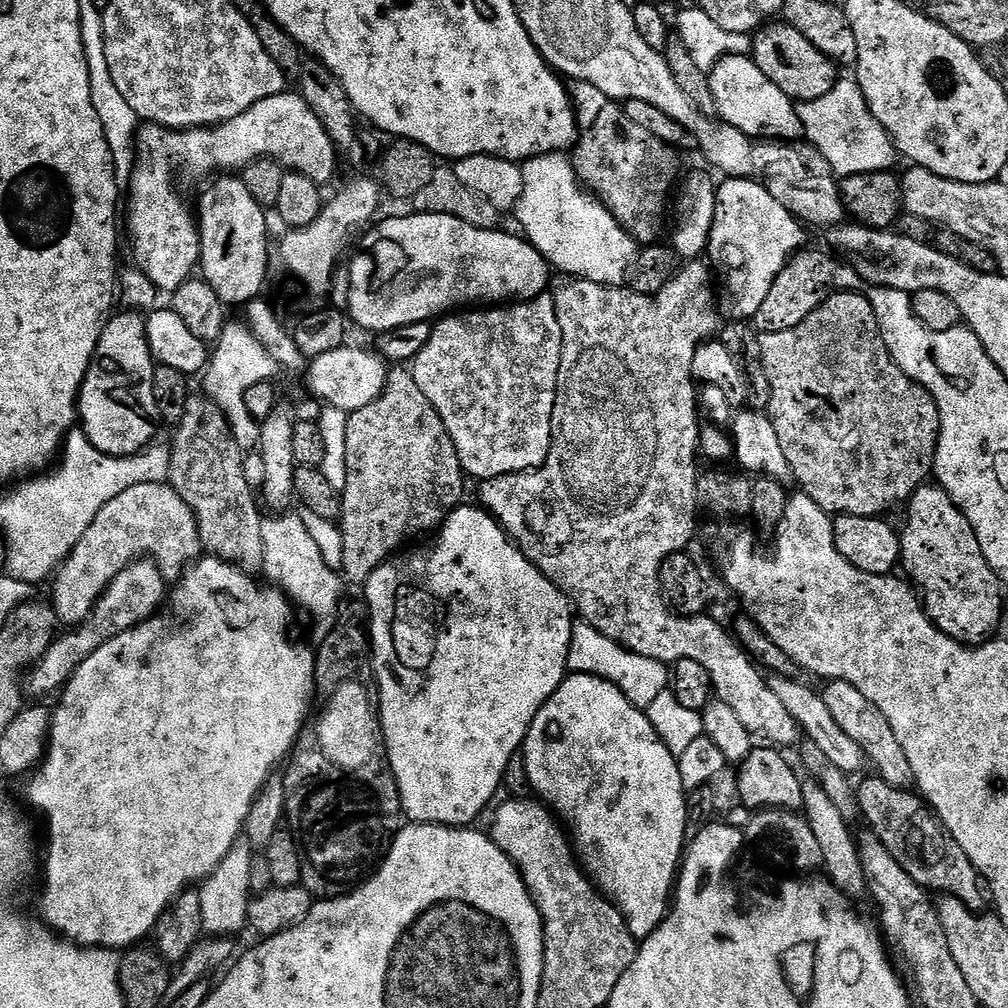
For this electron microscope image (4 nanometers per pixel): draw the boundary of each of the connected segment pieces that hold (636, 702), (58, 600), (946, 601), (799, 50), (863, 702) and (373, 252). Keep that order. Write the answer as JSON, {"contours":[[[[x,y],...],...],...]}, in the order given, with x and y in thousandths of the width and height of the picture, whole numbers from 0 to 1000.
{"contours":[[[[571,617],[567,620],[567,636],[563,646],[563,667],[576,671],[592,671],[608,679],[616,688],[633,703],[642,704],[645,696],[653,688],[664,686],[665,663],[649,653],[629,649],[624,643],[618,643],[613,637],[601,633],[583,619]]],[[[166,479],[130,482],[97,508],[73,546],[56,564],[50,598],[57,616],[83,616],[107,578],[136,554],[153,554],[160,562],[186,561],[187,552],[195,551],[195,532],[193,513],[187,511],[186,501]]],[[[932,482],[912,484],[904,496],[900,497],[900,504],[901,513],[898,514],[897,524],[893,528],[893,555],[895,563],[901,566],[900,574],[907,580],[922,615],[939,631],[945,631],[947,635],[961,641],[969,638],[968,631],[983,632],[996,607],[996,595],[992,592],[994,580],[978,558],[974,542],[970,542],[970,534],[962,518],[958,518],[958,514],[948,505],[946,497]]],[[[766,22],[749,33],[744,49],[745,59],[750,61],[752,69],[776,89],[787,101],[811,99],[828,85],[831,78],[830,64],[818,59],[802,40],[792,34],[783,24]]],[[[827,675],[816,684],[815,689],[820,703],[826,708],[827,716],[831,718],[837,729],[852,742],[856,753],[869,761],[868,769],[877,777],[890,784],[900,783],[906,777],[907,771],[903,764],[903,756],[899,756],[899,748],[895,748],[895,740],[891,740],[891,732],[887,732],[887,724],[873,705],[865,699],[847,681],[837,675]]],[[[442,212],[408,213],[374,221],[362,236],[361,247],[350,256],[345,266],[343,307],[349,321],[380,331],[469,304],[529,298],[545,289],[546,263],[523,237],[497,228],[471,226]]]]}

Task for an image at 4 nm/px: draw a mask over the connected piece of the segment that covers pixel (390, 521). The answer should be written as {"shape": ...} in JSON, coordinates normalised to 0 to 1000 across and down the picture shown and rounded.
{"shape":[[[390,364],[379,391],[367,403],[359,403],[359,407],[348,410],[341,418],[341,426],[343,482],[339,489],[339,515],[335,520],[341,539],[339,571],[344,578],[346,575],[349,579],[361,581],[369,572],[369,566],[394,546],[400,545],[400,540],[408,532],[425,528],[428,524],[436,525],[444,511],[457,503],[462,469],[456,463],[452,443],[438,415],[431,403],[427,403],[419,387],[415,387],[415,379],[411,379],[404,364]]]}

